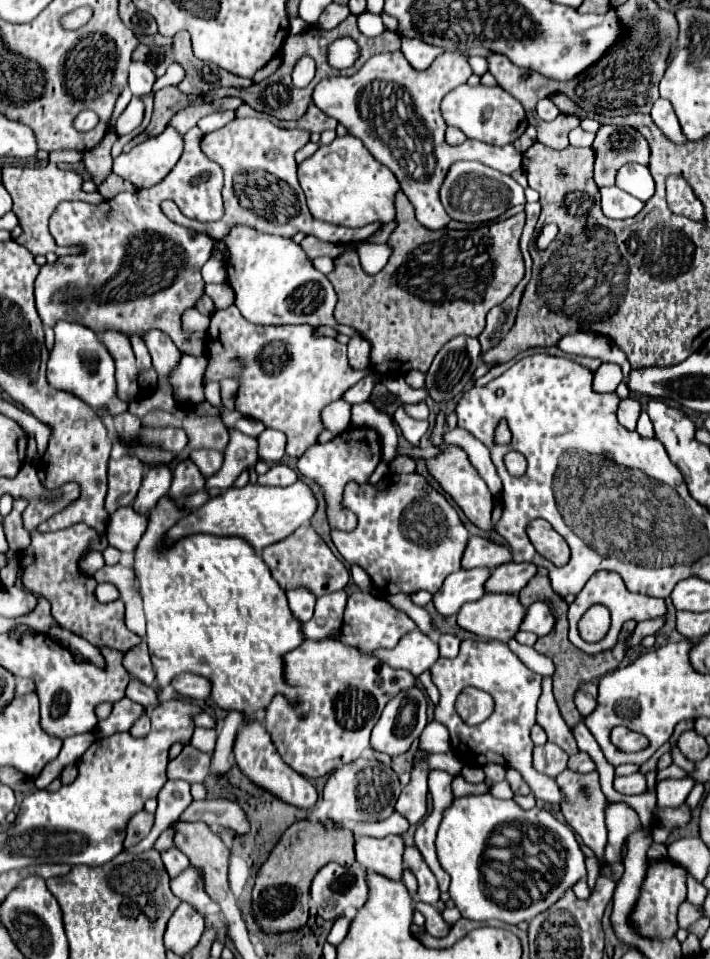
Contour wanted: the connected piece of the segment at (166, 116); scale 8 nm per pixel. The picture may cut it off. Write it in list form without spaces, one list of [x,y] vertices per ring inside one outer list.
[[[165,87],[165,89],[157,91],[157,93],[155,93],[153,117],[151,117],[149,127],[147,127],[141,135],[137,135],[135,139],[131,139],[131,141],[123,147],[123,151],[131,151],[135,145],[143,143],[145,139],[163,133],[163,129],[169,125],[171,117],[173,117],[177,111],[185,109],[185,107],[189,107],[189,105],[181,105],[181,91],[179,91],[177,87]]]

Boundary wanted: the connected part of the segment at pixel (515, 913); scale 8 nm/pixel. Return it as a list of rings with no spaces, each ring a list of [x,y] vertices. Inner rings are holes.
[[[489,793],[485,795],[467,795],[467,797],[459,797],[453,801],[453,805],[445,811],[445,817],[439,825],[437,831],[437,855],[439,855],[439,863],[441,867],[449,873],[451,877],[451,887],[449,887],[449,895],[455,901],[455,907],[461,911],[463,917],[473,919],[473,921],[489,921],[489,919],[499,919],[503,923],[511,923],[517,925],[521,921],[529,921],[533,919],[537,913],[549,909],[557,897],[561,897],[561,893],[565,893],[565,889],[569,889],[575,881],[579,881],[587,874],[585,865],[585,855],[580,849],[579,843],[575,841],[575,833],[573,829],[569,829],[569,825],[557,821],[549,811],[533,807],[529,811],[523,811],[517,807],[515,801],[505,801],[505,799],[497,799]],[[511,823],[531,823],[535,827],[547,829],[555,835],[559,835],[559,841],[565,849],[565,867],[563,867],[563,875],[559,877],[559,881],[549,889],[547,897],[533,901],[533,899],[521,899],[521,891],[513,889],[513,897],[509,897],[511,893],[507,893],[505,889],[497,889],[489,885],[489,879],[483,871],[483,851],[487,849],[487,841],[489,837],[501,827],[501,825],[511,825]]]

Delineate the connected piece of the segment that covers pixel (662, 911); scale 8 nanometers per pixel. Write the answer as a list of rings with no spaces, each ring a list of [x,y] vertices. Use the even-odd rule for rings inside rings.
[[[665,857],[665,859],[657,859],[657,861],[651,859],[645,877],[647,879],[641,885],[639,899],[637,899],[637,903],[629,915],[629,923],[637,927],[641,937],[667,939],[673,933],[673,929],[675,931],[679,929],[677,909],[687,897],[687,871],[681,865],[677,865]],[[673,923],[677,923],[677,925],[673,925]]]

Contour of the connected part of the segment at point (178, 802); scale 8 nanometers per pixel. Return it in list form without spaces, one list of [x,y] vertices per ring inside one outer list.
[[[167,781],[167,785],[159,791],[157,801],[159,801],[159,807],[155,813],[155,827],[141,843],[137,843],[135,847],[124,849],[127,853],[143,853],[143,851],[151,849],[153,843],[157,841],[157,837],[169,827],[169,823],[179,819],[179,815],[185,811],[185,807],[193,801],[191,793],[189,793],[189,783]]]

